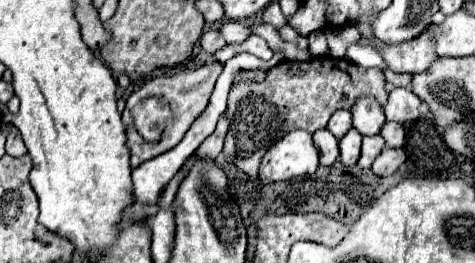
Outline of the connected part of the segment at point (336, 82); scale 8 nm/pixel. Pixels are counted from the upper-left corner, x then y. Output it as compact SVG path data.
M318 56L304 62L284 60L270 68L262 82L238 76L238 80L232 82L228 108L224 112L230 124L224 140L224 154L230 156L250 178L256 178L264 152L276 144L276 140L296 128L310 134L326 128L336 110L352 110L356 100L362 96L372 96L384 106L388 102L384 84L384 72L376 68L362 68L346 58L332 56Z

